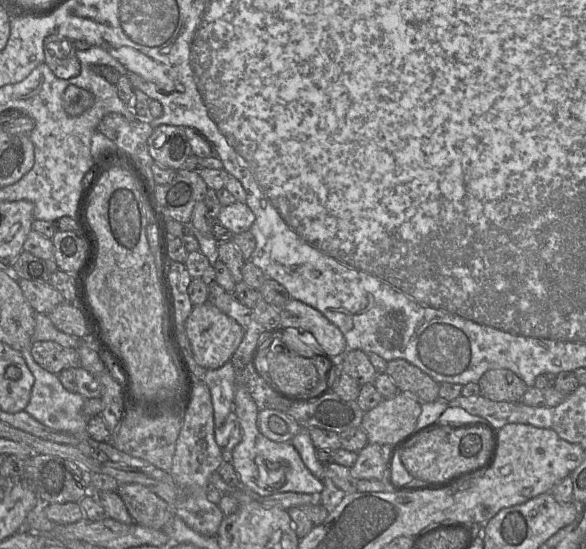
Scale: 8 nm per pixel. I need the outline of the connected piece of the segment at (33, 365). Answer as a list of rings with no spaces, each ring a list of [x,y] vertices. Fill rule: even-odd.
[[[30,348],[23,349],[21,353],[35,379],[29,403],[24,411],[41,424],[55,431],[73,434],[86,431],[87,423],[90,419],[82,411],[86,398],[77,392],[68,392],[59,381],[57,374],[52,374],[40,367],[33,359]]]

